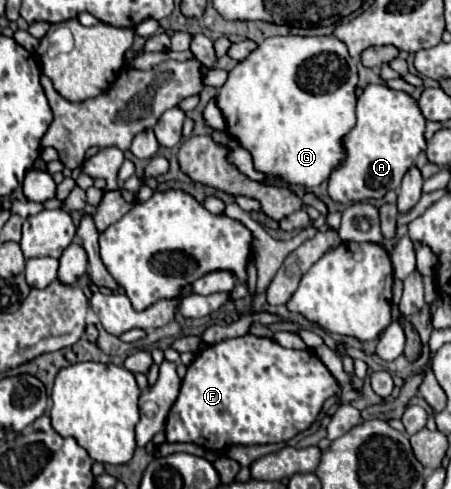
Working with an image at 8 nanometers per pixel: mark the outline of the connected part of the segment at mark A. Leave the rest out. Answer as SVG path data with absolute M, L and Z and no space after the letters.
M368 85L362 95L358 97L356 105L356 125L354 129L344 135L344 161L340 167L332 171L328 177L328 195L338 201L338 203L356 203L364 199L380 199L384 197L390 189L398 189L404 173L414 165L418 153L426 149L426 139L424 139L424 127L426 119L418 107L418 103L404 91L392 91L386 85Z

